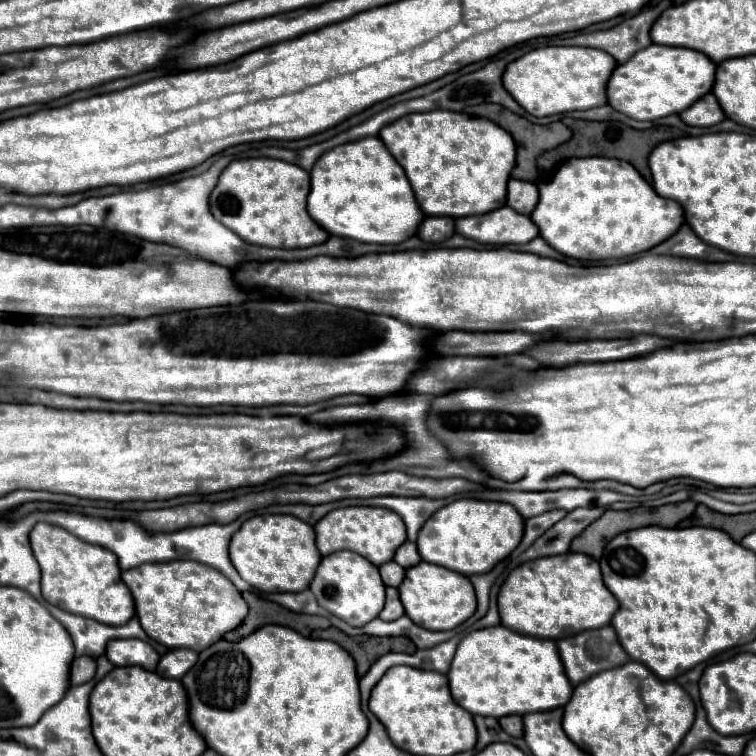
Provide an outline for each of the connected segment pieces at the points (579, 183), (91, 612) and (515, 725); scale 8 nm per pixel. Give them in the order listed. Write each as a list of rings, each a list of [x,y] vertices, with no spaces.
[[[606,157],[568,159],[550,181],[538,185],[538,191],[540,201],[532,211],[530,219],[540,229],[540,237],[562,255],[582,261],[634,257],[638,253],[656,247],[656,243],[662,243],[664,239],[672,237],[684,223],[682,207],[672,199],[656,195],[656,191],[642,179],[642,175],[628,161],[620,159],[606,159]]]
[[[36,523],[30,533],[30,543],[34,557],[40,563],[41,593],[48,603],[108,625],[128,623],[128,619],[134,617],[132,595],[128,587],[124,587],[118,559],[112,551],[90,545],[50,523]]]
[[[508,715],[508,717],[500,717],[500,725],[502,729],[512,735],[512,737],[522,737],[522,717],[520,715]]]

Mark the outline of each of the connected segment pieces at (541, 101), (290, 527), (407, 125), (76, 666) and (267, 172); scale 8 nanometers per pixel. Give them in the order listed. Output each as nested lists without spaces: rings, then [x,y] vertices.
[[[542,47],[512,61],[502,83],[514,101],[534,117],[548,117],[566,111],[606,105],[606,83],[616,61],[604,51],[586,47]]]
[[[254,515],[230,539],[230,561],[240,577],[260,591],[296,593],[308,589],[322,555],[314,543],[314,529],[298,517]]]
[[[434,109],[410,113],[382,127],[380,139],[404,167],[424,215],[468,217],[494,211],[506,203],[506,183],[516,159],[508,131],[484,117]]]
[[[76,657],[70,667],[70,685],[82,685],[90,681],[96,673],[96,659],[94,657]]]
[[[258,157],[232,161],[218,177],[214,191],[210,193],[212,215],[246,243],[262,247],[312,247],[328,239],[328,233],[312,221],[306,211],[306,197],[310,191],[310,175],[298,165]]]

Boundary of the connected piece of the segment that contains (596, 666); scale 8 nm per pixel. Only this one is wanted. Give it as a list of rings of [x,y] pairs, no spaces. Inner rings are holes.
[[[610,625],[600,627],[600,629],[592,629],[592,631],[582,631],[578,635],[560,639],[560,641],[556,641],[556,645],[558,645],[560,659],[564,663],[566,675],[568,675],[568,679],[570,679],[570,683],[574,687],[576,687],[576,683],[582,683],[584,679],[588,679],[588,677],[592,677],[592,675],[596,675],[600,671],[624,665],[628,661],[628,655],[620,647],[620,643],[616,639],[616,633],[614,633],[614,629]]]

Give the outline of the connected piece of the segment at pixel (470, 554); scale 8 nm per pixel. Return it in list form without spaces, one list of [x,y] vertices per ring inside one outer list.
[[[464,497],[440,507],[440,511],[424,523],[418,533],[418,551],[424,561],[470,577],[488,573],[496,563],[508,557],[518,547],[522,533],[524,519],[510,503]]]

